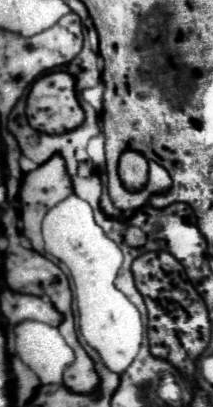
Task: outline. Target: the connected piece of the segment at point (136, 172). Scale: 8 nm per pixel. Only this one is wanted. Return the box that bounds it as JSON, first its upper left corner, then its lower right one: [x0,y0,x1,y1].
[118,150,148,190]

